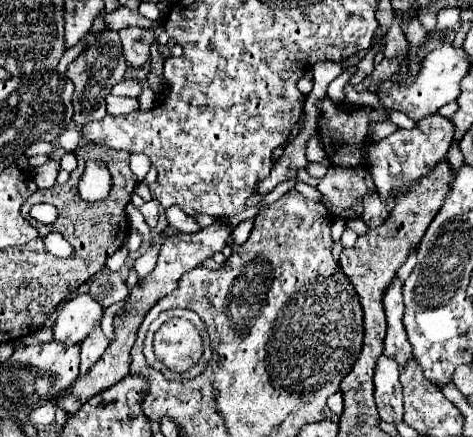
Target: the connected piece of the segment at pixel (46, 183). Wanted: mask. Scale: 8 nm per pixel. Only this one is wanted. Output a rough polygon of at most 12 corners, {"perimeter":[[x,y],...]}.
{"perimeter":[[58,161],[34,167],[38,189],[52,189],[56,183]]}

